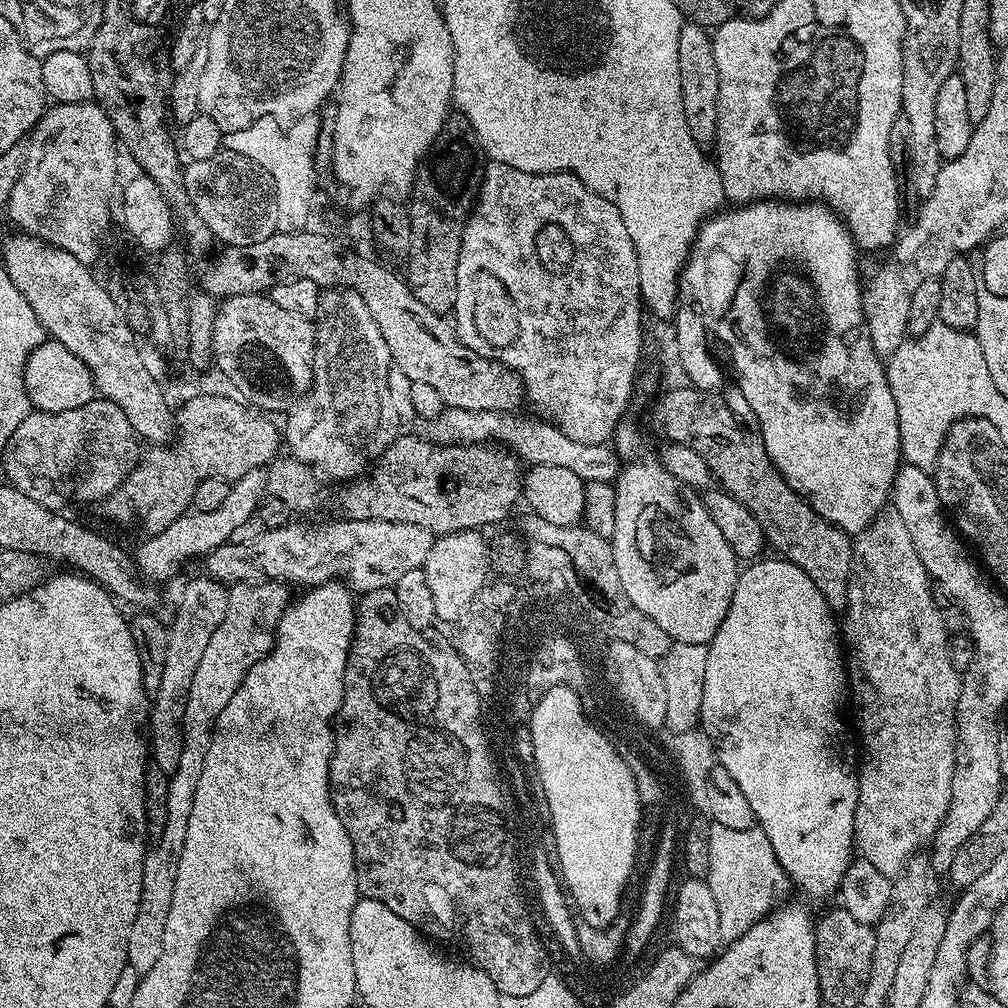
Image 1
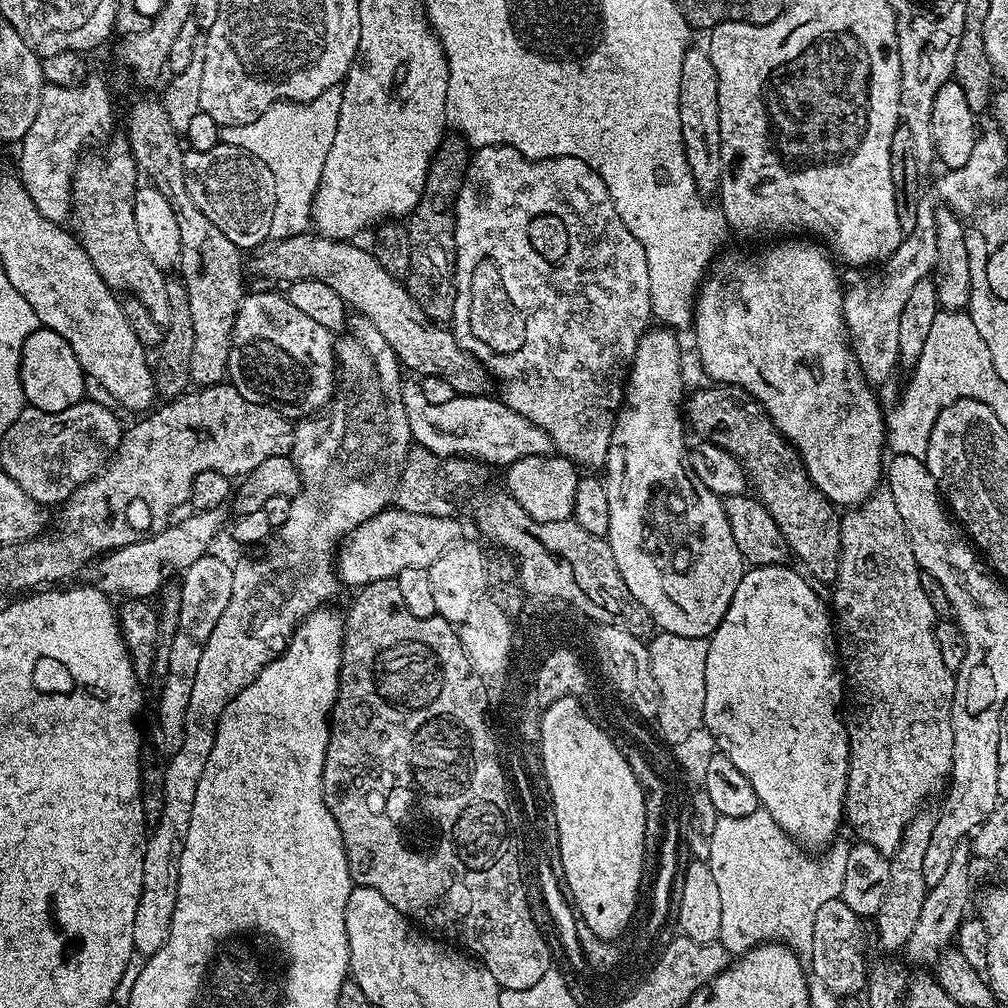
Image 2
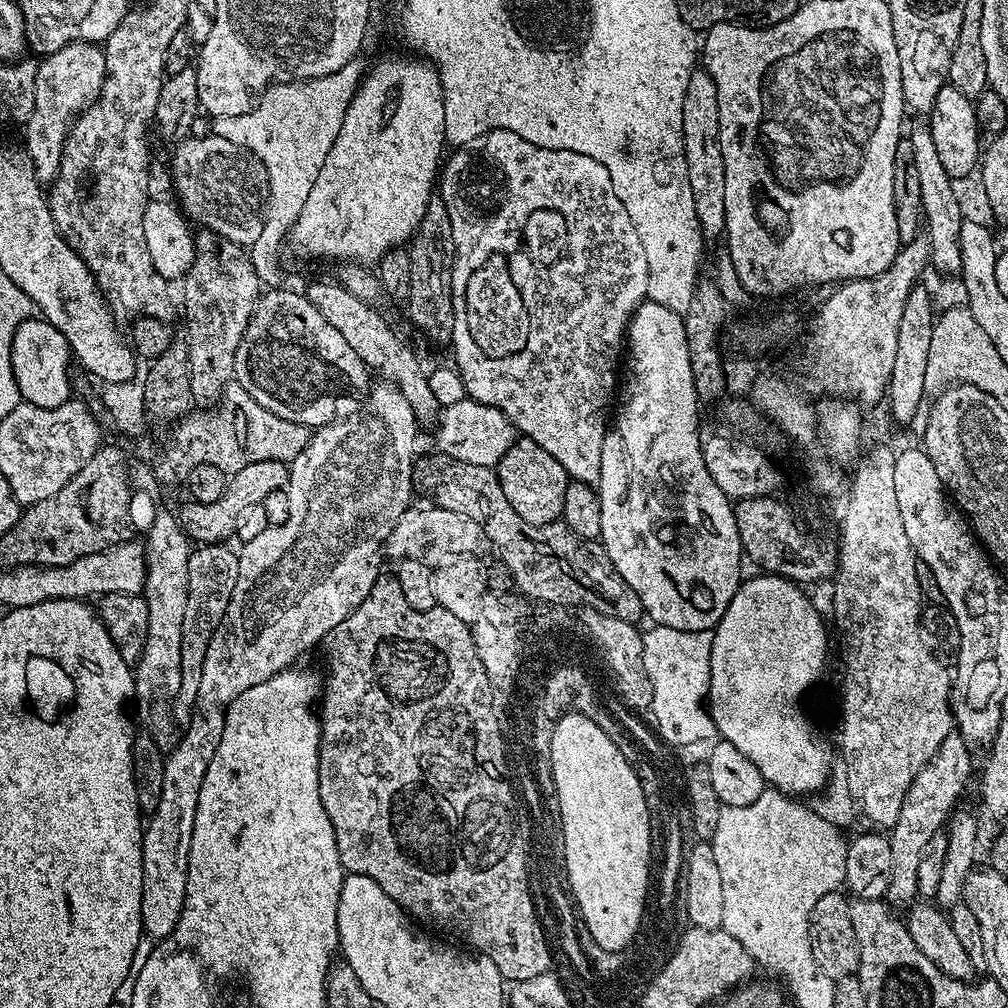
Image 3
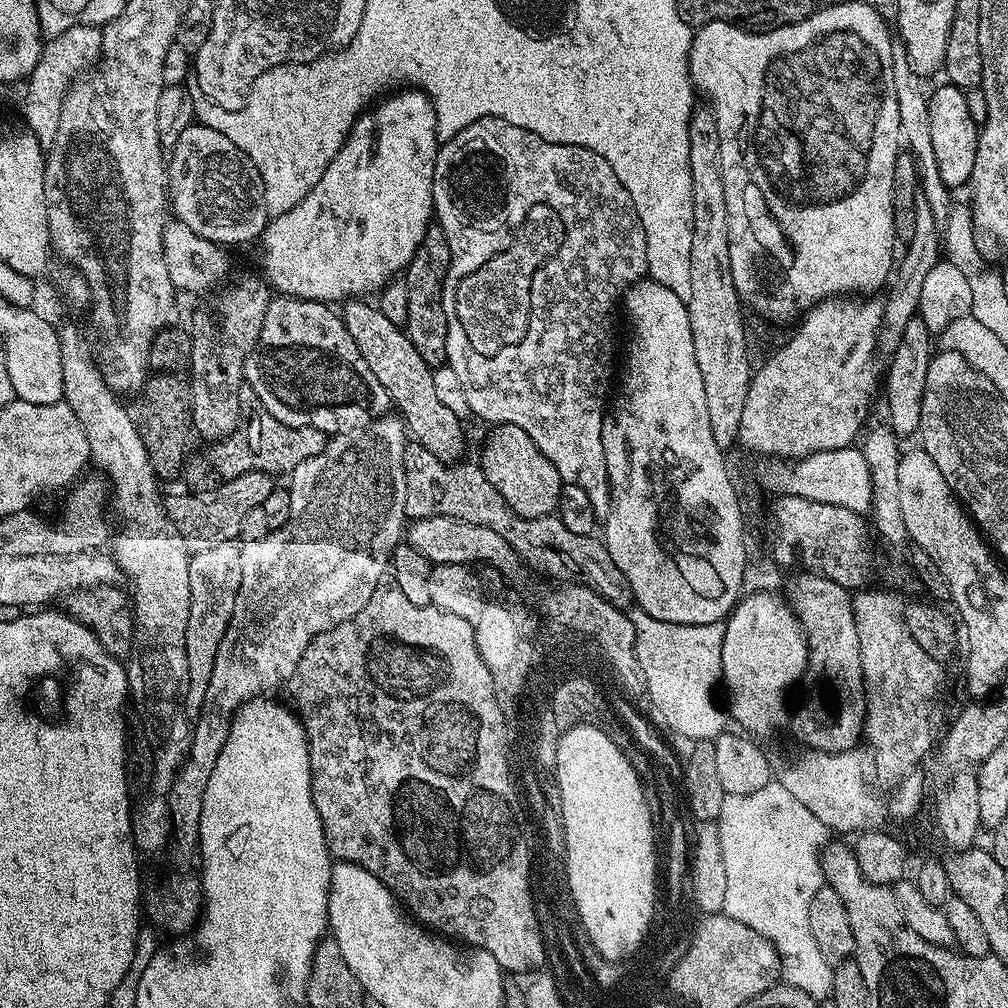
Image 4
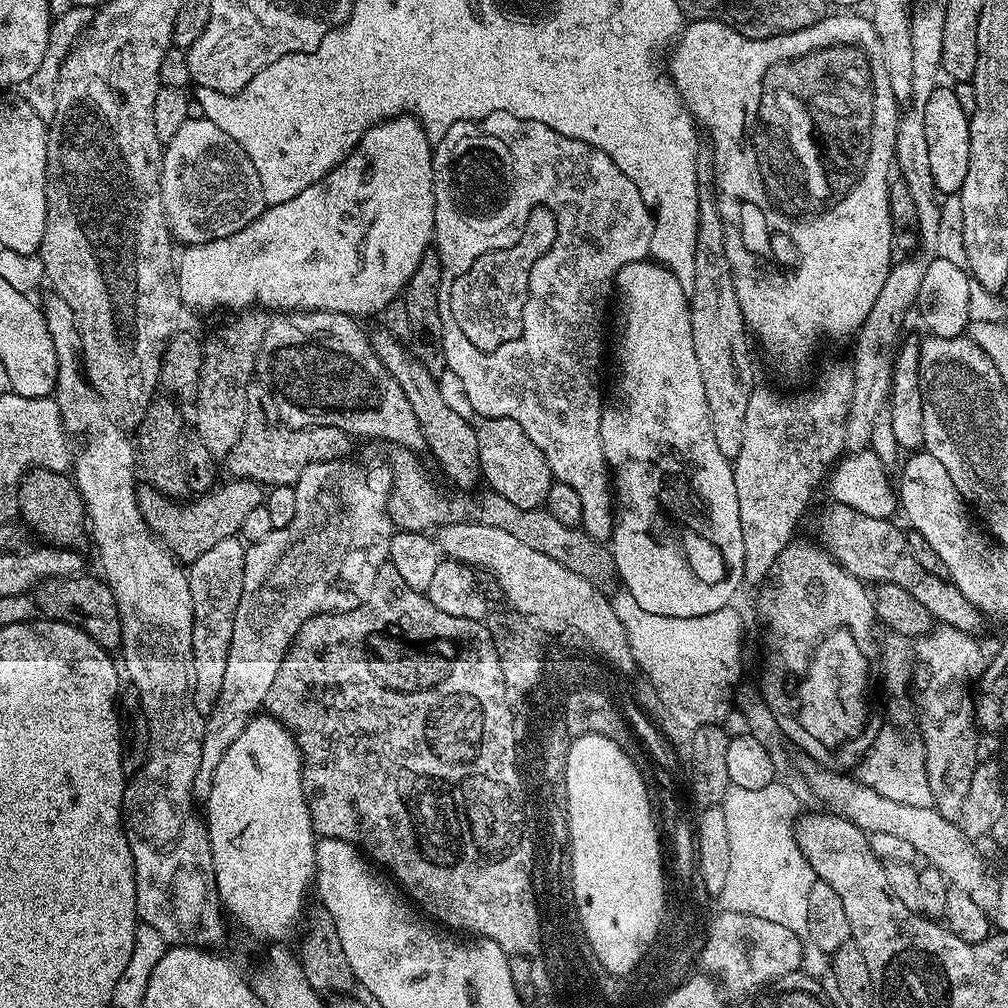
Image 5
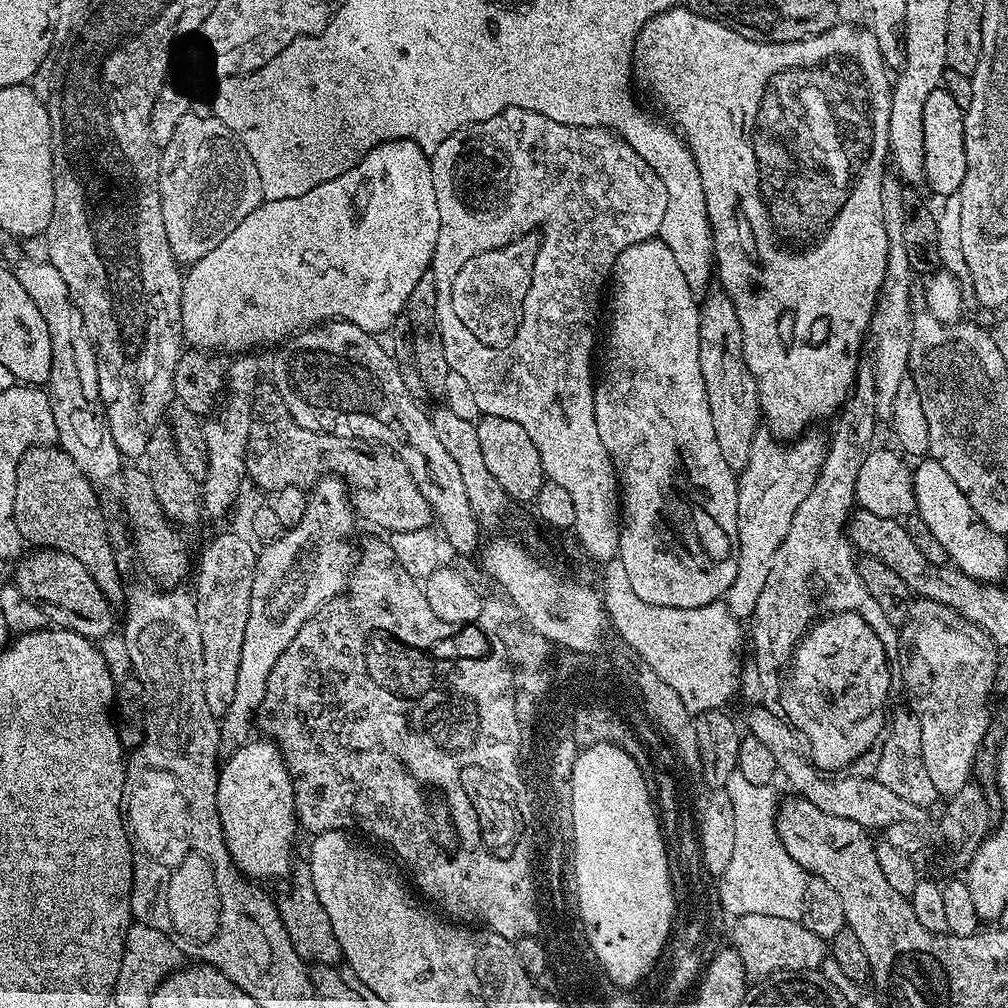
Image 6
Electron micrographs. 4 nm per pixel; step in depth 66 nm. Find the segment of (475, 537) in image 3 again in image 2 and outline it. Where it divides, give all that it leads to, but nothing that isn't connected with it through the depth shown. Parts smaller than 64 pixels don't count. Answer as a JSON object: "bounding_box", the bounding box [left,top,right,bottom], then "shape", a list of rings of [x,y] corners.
{"bounding_box":[338,506,460,586],"shape":[[[389,506],[374,518],[362,522],[362,526],[358,526],[343,541],[338,552],[338,575],[345,585],[363,586],[370,582],[393,579],[407,568],[428,569],[447,548],[460,539],[460,524],[452,516],[414,514]]]}

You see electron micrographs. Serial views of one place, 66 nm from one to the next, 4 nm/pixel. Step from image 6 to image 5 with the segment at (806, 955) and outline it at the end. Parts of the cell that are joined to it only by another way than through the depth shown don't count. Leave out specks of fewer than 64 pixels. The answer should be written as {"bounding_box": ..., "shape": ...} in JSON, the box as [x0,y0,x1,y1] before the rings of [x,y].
{"bounding_box":[702,910,805,998],"shape":[[[720,910],[708,928],[708,937],[702,940],[703,971],[719,981],[725,993],[733,992],[736,998],[744,998],[771,984],[777,973],[785,976],[801,967],[805,945],[800,944],[800,940],[797,933],[786,930],[786,926],[778,926],[778,922],[766,922],[766,918]]]}

